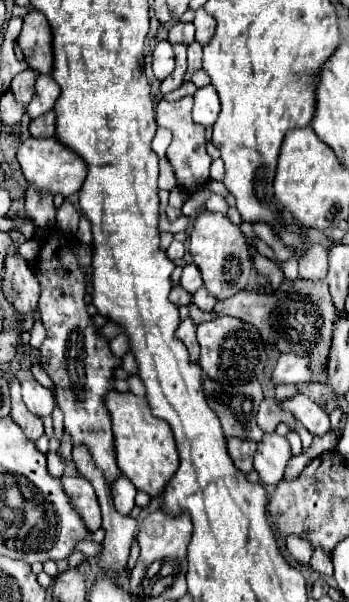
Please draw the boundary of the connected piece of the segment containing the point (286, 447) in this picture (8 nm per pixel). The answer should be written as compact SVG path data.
M276 432L264 434L254 454L254 468L264 484L276 486L284 478L284 468L290 458L290 444L284 436L278 436Z

